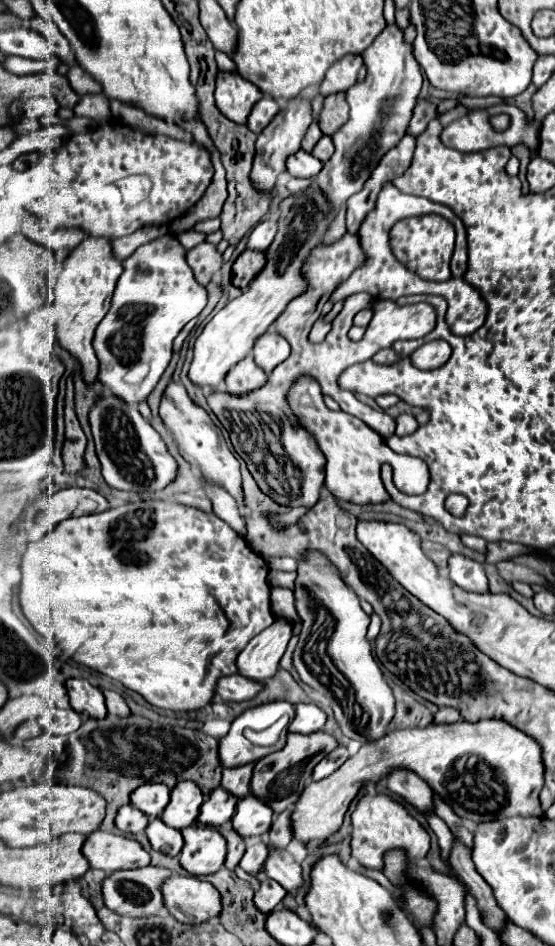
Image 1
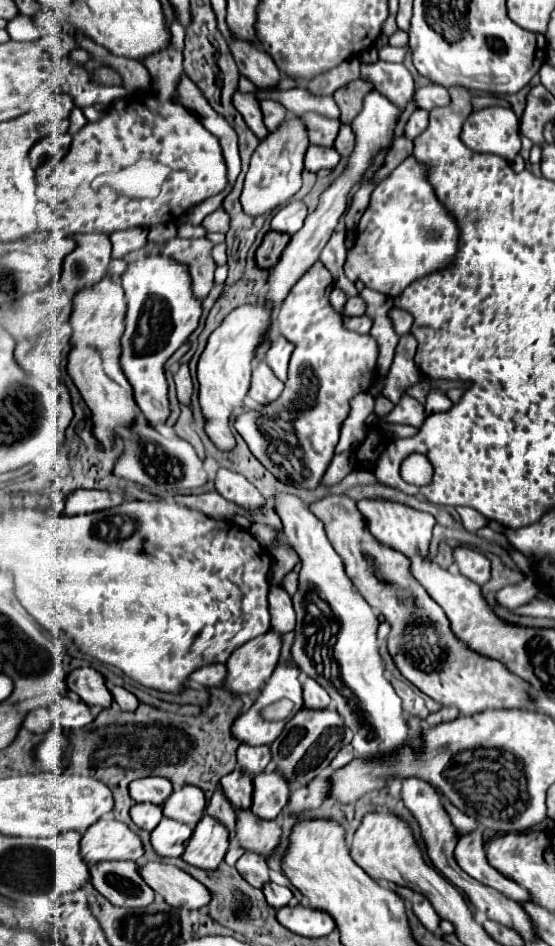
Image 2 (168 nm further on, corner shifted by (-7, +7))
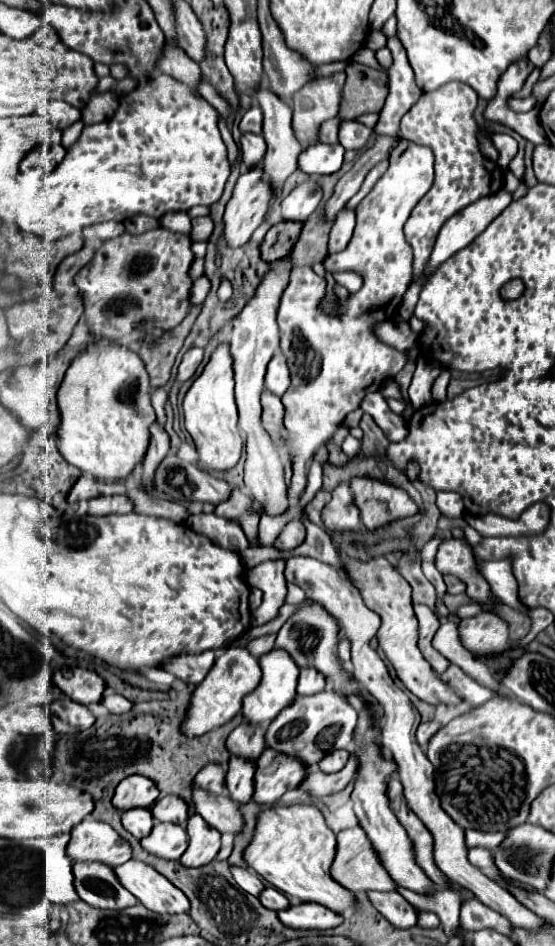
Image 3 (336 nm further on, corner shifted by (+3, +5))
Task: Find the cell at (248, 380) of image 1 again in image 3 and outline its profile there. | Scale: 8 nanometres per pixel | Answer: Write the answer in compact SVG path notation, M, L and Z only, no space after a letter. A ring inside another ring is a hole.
M264 389L260 403L262 403L262 425L270 435L274 435L274 429L278 431L282 429L282 417L284 417L284 407L280 403L280 397Z

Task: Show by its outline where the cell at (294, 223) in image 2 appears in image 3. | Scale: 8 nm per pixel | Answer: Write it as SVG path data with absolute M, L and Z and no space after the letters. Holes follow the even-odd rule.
M310 179L292 189L292 193L282 199L280 215L284 221L304 221L318 207L320 199L322 199L322 189L318 187L316 181Z

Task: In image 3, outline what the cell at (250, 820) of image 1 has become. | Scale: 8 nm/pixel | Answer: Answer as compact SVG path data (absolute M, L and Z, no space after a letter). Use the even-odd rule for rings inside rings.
M264 751L256 761L256 775L254 775L254 795L252 799L258 805L274 805L288 789L294 789L304 779L306 767L300 767L296 759L288 759L288 755L276 755L274 751Z

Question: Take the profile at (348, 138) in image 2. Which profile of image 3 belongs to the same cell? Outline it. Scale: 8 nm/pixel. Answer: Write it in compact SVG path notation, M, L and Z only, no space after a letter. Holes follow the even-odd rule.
M342 121L340 123L338 139L340 139L340 145L346 151L350 151L350 149L354 149L354 151L362 149L368 143L370 135L372 135L372 129L370 127L362 127L356 121Z

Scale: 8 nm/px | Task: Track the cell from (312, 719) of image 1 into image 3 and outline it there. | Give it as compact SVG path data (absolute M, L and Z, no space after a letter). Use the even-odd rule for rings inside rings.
M302 669L300 677L298 677L298 695L316 695L324 689L324 677L318 671L312 669Z

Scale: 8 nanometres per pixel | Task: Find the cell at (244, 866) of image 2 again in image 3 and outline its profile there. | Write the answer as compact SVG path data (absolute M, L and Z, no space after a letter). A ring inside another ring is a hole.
M230 867L230 871L232 871L232 877L234 877L234 881L244 889L244 891L248 891L248 893L252 893L252 895L260 895L260 891L264 889L264 883L262 883L262 879L254 873L254 871L250 871L250 869L244 869L244 867Z

